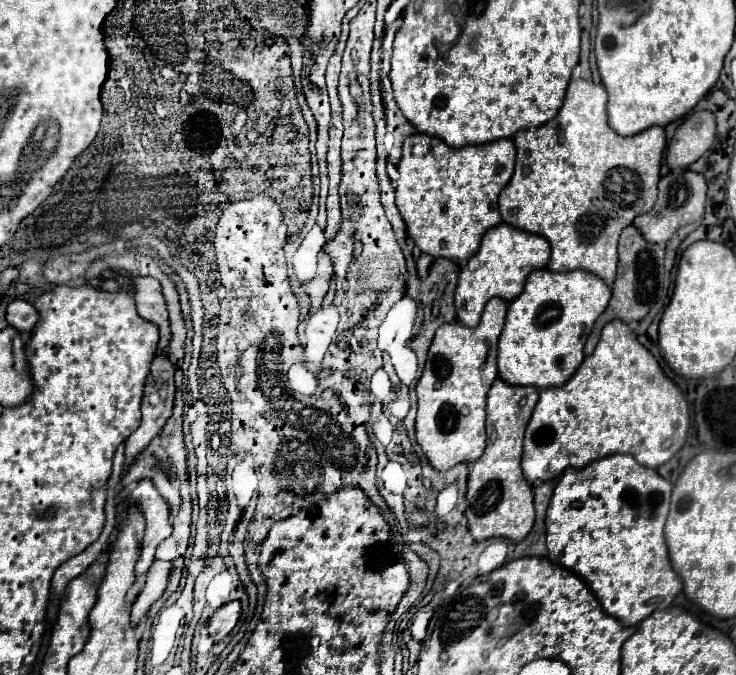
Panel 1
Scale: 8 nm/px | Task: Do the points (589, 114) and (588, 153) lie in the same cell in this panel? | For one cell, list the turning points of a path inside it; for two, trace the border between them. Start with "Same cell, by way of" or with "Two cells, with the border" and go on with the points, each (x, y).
Same cell, by way of (592, 135)

